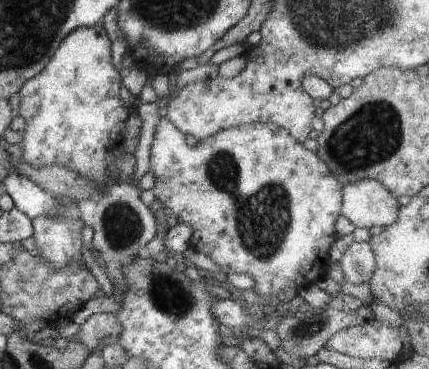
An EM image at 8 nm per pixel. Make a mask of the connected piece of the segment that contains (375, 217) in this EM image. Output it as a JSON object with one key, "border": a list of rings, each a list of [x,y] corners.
{"border":[[[374,179],[341,186],[343,201],[341,214],[354,226],[363,229],[385,228],[399,219],[401,205]]]}

